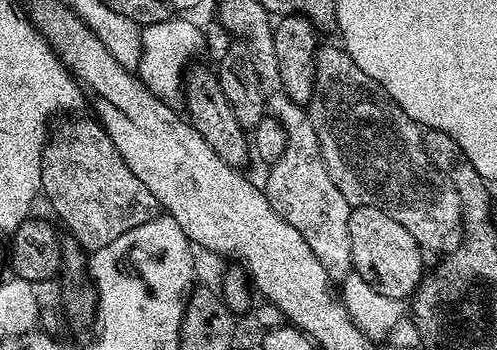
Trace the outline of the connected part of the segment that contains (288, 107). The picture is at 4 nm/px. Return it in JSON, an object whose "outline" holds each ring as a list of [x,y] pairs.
{"outline":[[[283,89],[270,91],[266,100],[267,114],[281,122],[287,137],[285,152],[266,171],[265,193],[269,204],[285,221],[293,224],[297,232],[301,232],[305,244],[313,248],[313,256],[321,260],[321,268],[325,268],[328,278],[342,280],[353,270],[349,248],[349,216],[353,208],[347,203],[345,196],[337,192],[337,184],[333,184],[325,168],[310,113],[289,100]]]}

